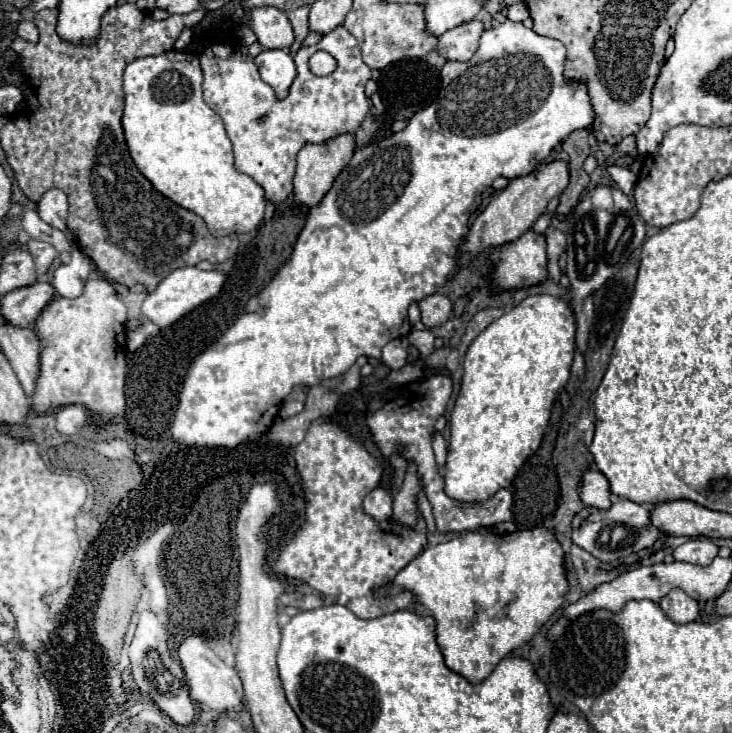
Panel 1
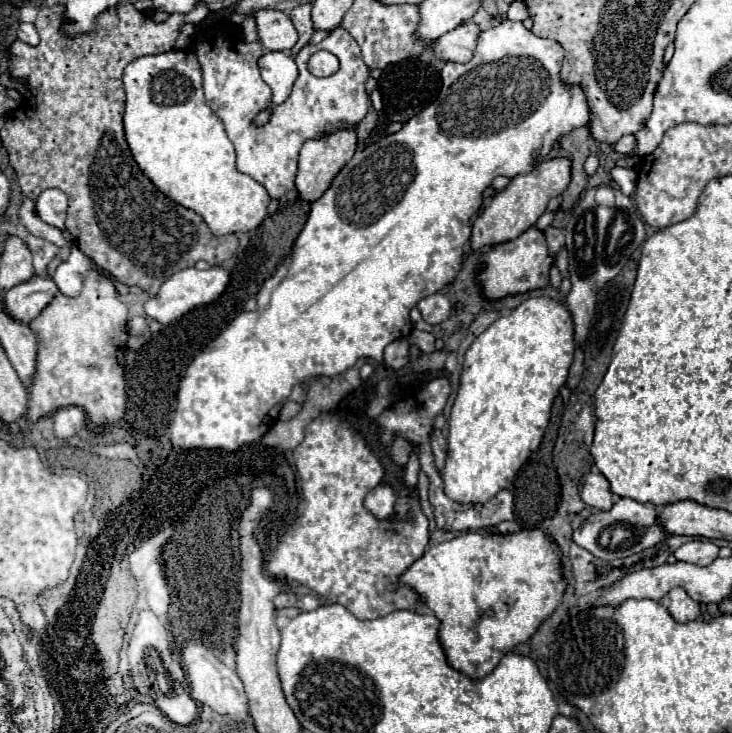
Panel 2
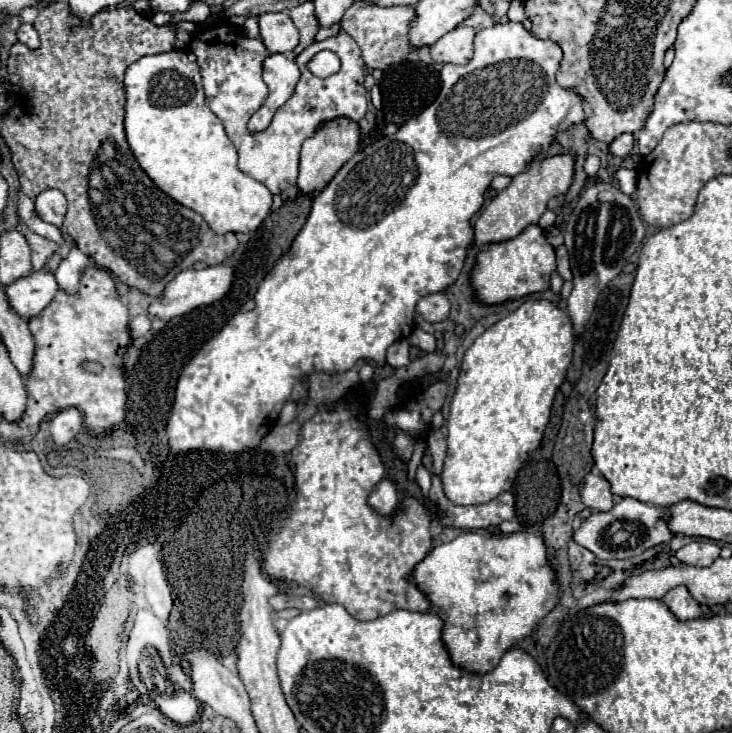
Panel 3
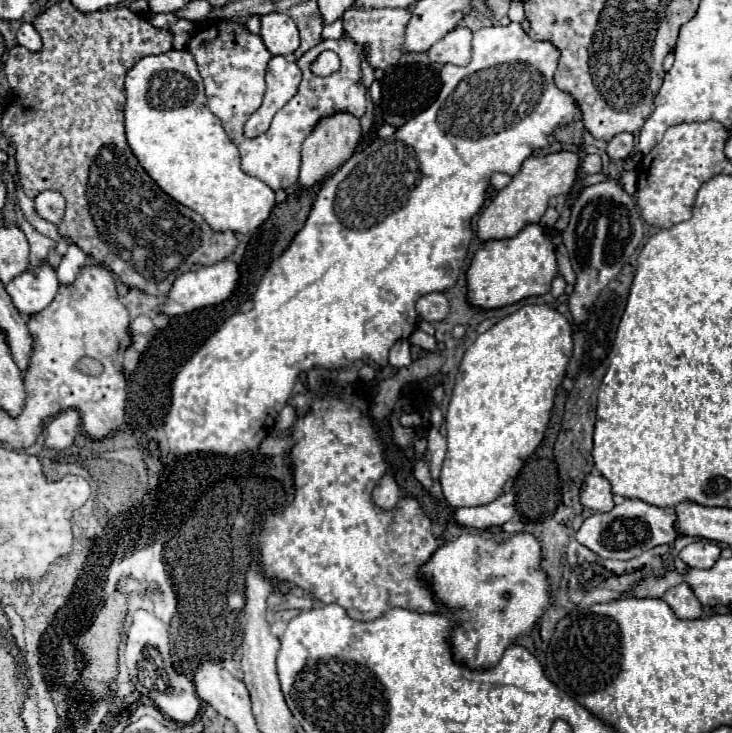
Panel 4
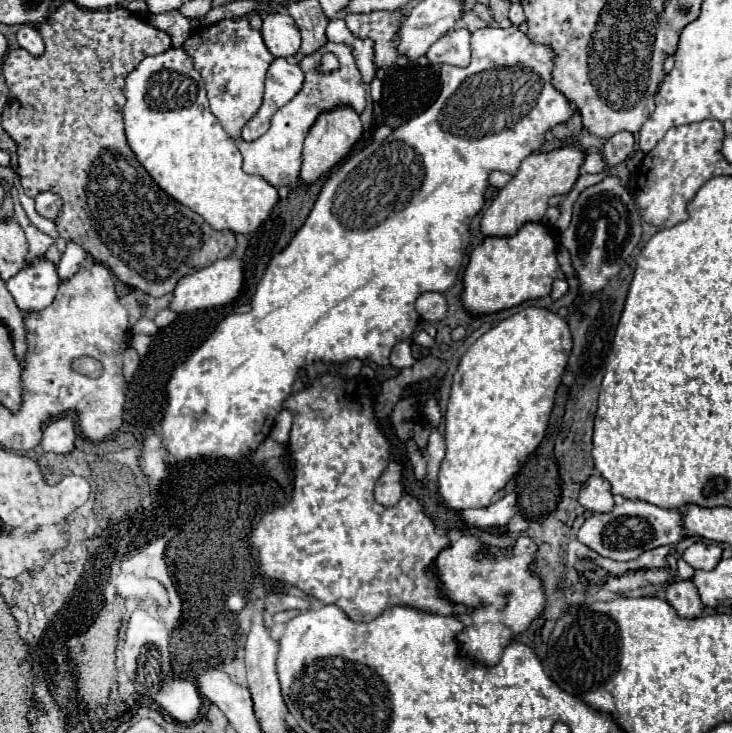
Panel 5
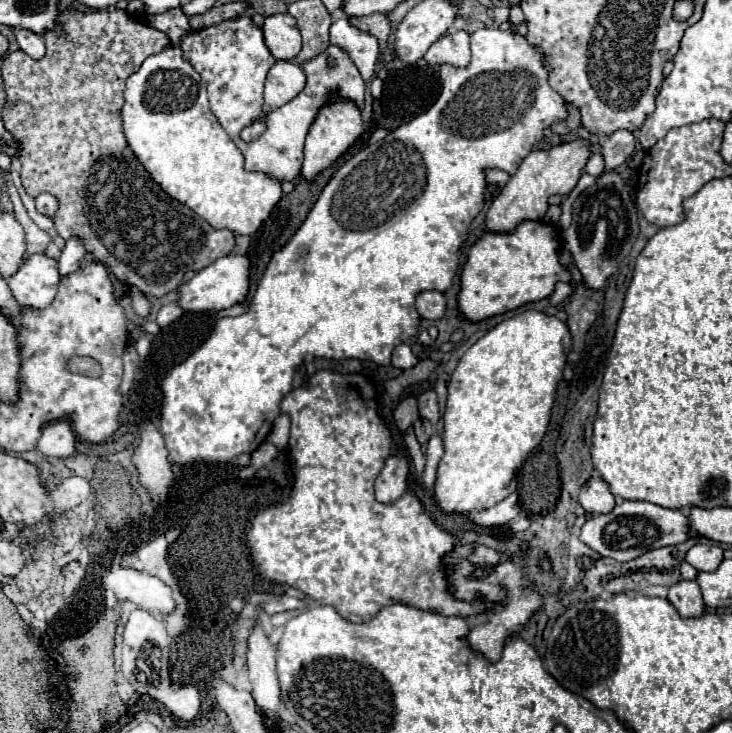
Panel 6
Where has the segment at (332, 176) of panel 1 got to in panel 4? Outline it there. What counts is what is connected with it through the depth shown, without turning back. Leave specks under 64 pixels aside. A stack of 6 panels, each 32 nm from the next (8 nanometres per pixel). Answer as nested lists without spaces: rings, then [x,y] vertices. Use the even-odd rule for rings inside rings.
[[[334,114],[322,118],[314,128],[314,132],[302,144],[302,166],[300,166],[298,184],[302,188],[312,188],[316,184],[322,184],[326,178],[330,178],[354,154],[360,134],[362,134],[360,120],[354,118],[352,114]]]

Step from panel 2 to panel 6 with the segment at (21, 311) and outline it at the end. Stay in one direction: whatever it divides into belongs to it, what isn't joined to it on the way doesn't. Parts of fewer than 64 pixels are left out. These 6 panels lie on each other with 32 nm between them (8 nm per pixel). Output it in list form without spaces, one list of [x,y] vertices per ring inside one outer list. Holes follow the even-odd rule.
[[[46,254],[26,258],[22,268],[8,280],[8,288],[22,308],[46,308],[52,304],[58,284],[58,262]]]

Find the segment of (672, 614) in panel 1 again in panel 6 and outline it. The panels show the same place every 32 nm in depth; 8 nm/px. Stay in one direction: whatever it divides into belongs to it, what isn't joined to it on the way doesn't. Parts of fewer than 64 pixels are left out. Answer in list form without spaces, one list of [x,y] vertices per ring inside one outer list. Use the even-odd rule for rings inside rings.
[[[680,580],[672,584],[668,590],[668,600],[684,618],[696,618],[704,612],[702,594],[694,580]]]

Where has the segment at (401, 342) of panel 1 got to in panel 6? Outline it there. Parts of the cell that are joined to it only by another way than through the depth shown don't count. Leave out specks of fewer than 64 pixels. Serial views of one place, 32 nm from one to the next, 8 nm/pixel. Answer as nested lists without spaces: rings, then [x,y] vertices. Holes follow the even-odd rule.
[[[398,344],[394,348],[394,352],[392,352],[392,366],[404,370],[404,368],[412,368],[416,362],[418,362],[418,358],[412,354],[408,344]]]

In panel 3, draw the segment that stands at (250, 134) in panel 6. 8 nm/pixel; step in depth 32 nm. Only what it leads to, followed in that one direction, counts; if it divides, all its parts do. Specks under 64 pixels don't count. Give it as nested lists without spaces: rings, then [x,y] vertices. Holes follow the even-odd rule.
[[[268,54],[262,62],[262,76],[270,88],[270,94],[264,106],[250,118],[248,128],[252,132],[264,130],[270,124],[276,108],[280,108],[294,94],[294,86],[300,78],[300,70],[296,62],[286,58],[284,54]]]

